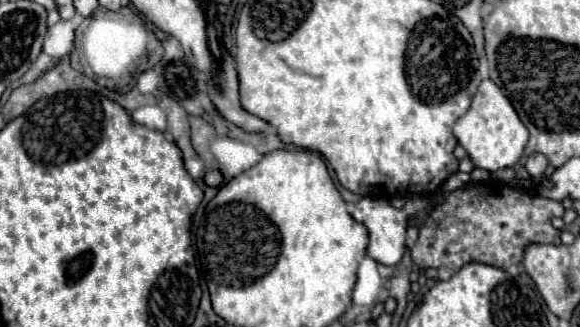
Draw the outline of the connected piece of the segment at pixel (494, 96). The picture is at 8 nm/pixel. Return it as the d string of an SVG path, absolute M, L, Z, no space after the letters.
M485 79L479 85L469 111L457 119L453 127L453 135L469 153L473 167L485 169L489 173L505 167L513 167L523 157L525 145L529 141L527 127L517 117L511 101L501 93L501 89L491 79Z

